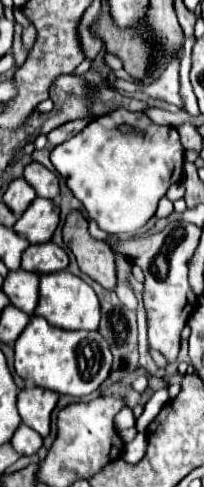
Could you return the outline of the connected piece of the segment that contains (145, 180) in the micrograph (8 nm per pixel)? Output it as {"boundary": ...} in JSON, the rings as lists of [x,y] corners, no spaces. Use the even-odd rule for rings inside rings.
{"boundary":[[[116,109],[116,111],[112,111],[112,113],[108,113],[100,119],[90,121],[76,137],[58,145],[52,151],[50,161],[56,167],[56,171],[62,177],[66,177],[68,187],[82,201],[88,215],[98,223],[98,227],[102,231],[110,233],[110,235],[122,237],[122,233],[136,235],[136,231],[142,229],[148,223],[148,219],[156,213],[156,205],[162,199],[162,195],[166,195],[168,187],[182,179],[184,149],[180,145],[176,129],[152,123],[142,111],[132,113],[132,111],[126,111],[126,109]],[[120,123],[138,127],[138,129],[144,131],[144,135],[136,135],[136,133],[124,135],[124,133],[118,131]]]}

